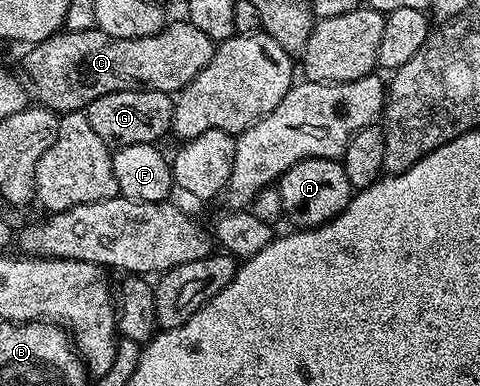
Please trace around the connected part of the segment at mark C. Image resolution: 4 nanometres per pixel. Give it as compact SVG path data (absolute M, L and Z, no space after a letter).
M187 20L166 25L155 36L142 38L116 38L96 28L65 28L47 40L30 45L21 58L20 73L37 102L62 115L84 111L91 100L99 100L99 96L111 92L154 90L176 95L211 64L214 49L214 42Z

